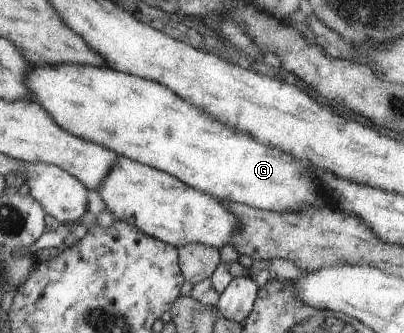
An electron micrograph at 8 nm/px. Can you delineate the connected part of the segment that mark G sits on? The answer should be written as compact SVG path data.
M64 63L31 66L26 87L32 97L29 101L43 105L66 133L170 174L200 193L278 213L306 211L314 205L340 209L312 173L311 161L294 159L280 149L258 143L248 133L238 133L155 81L108 66Z

